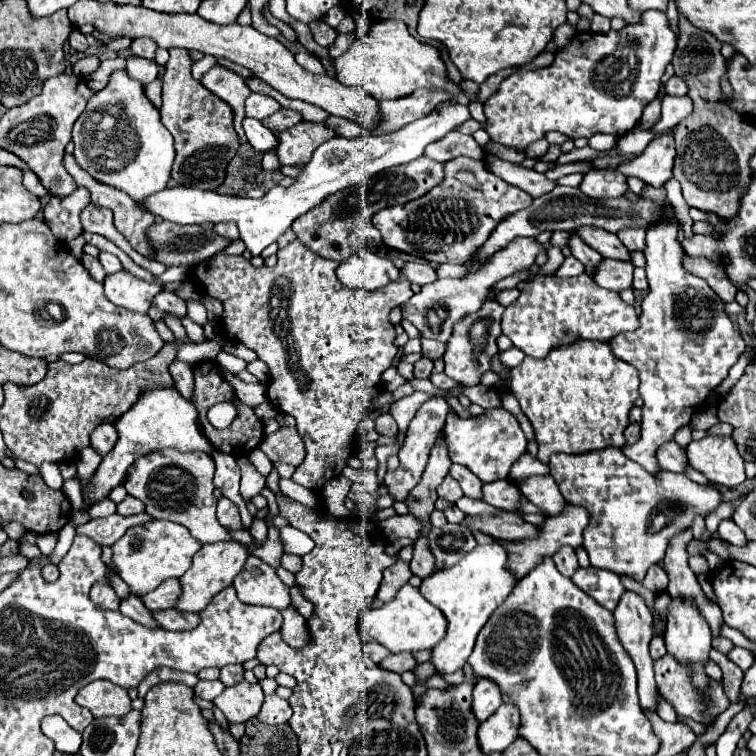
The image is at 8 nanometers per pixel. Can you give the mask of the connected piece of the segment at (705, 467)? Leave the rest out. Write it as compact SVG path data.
M706 435L700 441L692 441L686 447L686 453L690 465L704 473L710 483L734 489L746 479L744 459L738 453L732 437Z

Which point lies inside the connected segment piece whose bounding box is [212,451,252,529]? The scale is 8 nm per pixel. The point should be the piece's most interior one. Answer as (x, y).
(227, 478)

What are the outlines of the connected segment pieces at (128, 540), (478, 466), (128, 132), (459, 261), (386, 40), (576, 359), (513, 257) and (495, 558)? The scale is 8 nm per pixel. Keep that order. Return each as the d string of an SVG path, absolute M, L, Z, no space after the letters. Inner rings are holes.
M148 521L146 525L136 525L128 529L114 545L112 545L112 559L118 567L120 577L126 581L130 591L134 595L144 595L148 591L154 591L162 581L174 577L178 579L184 575L192 563L194 553L202 547L200 541L196 541L190 531L182 525L176 525L172 521Z
M448 409L444 433L448 439L448 453L454 463L468 467L482 483L492 483L498 479L506 479L510 467L522 453L526 453L526 437L518 425L518 421L500 409L488 409L480 417L458 417L452 409Z
M126 69L110 75L108 85L90 97L84 113L72 129L74 157L78 165L100 183L126 191L136 203L148 195L162 191L172 169L174 143L164 131L158 109L144 95L142 83L132 79Z
M468 157L452 159L444 163L444 171L444 181L428 195L406 205L386 207L374 215L374 227L382 233L384 247L422 257L430 263L464 265L472 259L474 251L482 247L484 239L488 239L488 235L492 233L496 223L504 219L504 215L520 211L532 203L532 197L528 193L504 183L480 161ZM460 171L472 171L478 177L480 189L464 187L464 183L456 179L456 173Z
M374 21L370 33L362 39L356 39L346 49L344 55L332 61L332 67L336 71L336 79L342 85L360 87L378 101L400 99L420 87L436 87L436 89L448 89L454 100L469 105L468 98L459 87L448 81L446 67L440 59L438 49L414 39L400 21Z
M572 343L572 347L558 347L556 351L550 351L544 359L524 357L524 361L510 369L510 393L518 399L522 411L530 419L534 427L534 435L538 441L538 459L542 463L548 463L550 455L554 453L588 453L598 451L606 447L622 447L626 443L624 429L630 425L630 409L634 407L634 401L640 397L638 393L638 371L616 359L610 351L610 345L606 343Z
M528 237L514 239L508 247L498 251L494 255L494 259L490 259L490 263L480 265L478 269L472 269L472 273L468 277L464 277L464 279L438 279L436 283L424 285L420 293L412 295L406 303L400 305L402 317L408 319L420 331L420 335L428 335L430 339L440 339L442 343L446 343L452 335L452 327L462 317L476 313L482 307L484 297L494 283L498 283L500 279L504 279L516 271L530 269L534 265L534 257L540 251L546 251L546 247L536 243L534 239L528 239Z
M480 545L454 567L438 569L422 581L420 593L434 607L438 607L448 621L444 639L432 647L430 663L434 665L434 675L448 675L466 665L480 627L484 627L492 611L510 595L516 583L512 573L506 571L506 561L508 561L508 555L504 547Z

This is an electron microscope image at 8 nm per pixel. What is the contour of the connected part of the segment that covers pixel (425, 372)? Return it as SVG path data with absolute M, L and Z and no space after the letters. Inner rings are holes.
M422 357L418 363L414 363L414 375L416 377L426 379L426 377L432 375L432 369L434 369L434 363L430 359L426 359L426 357Z

